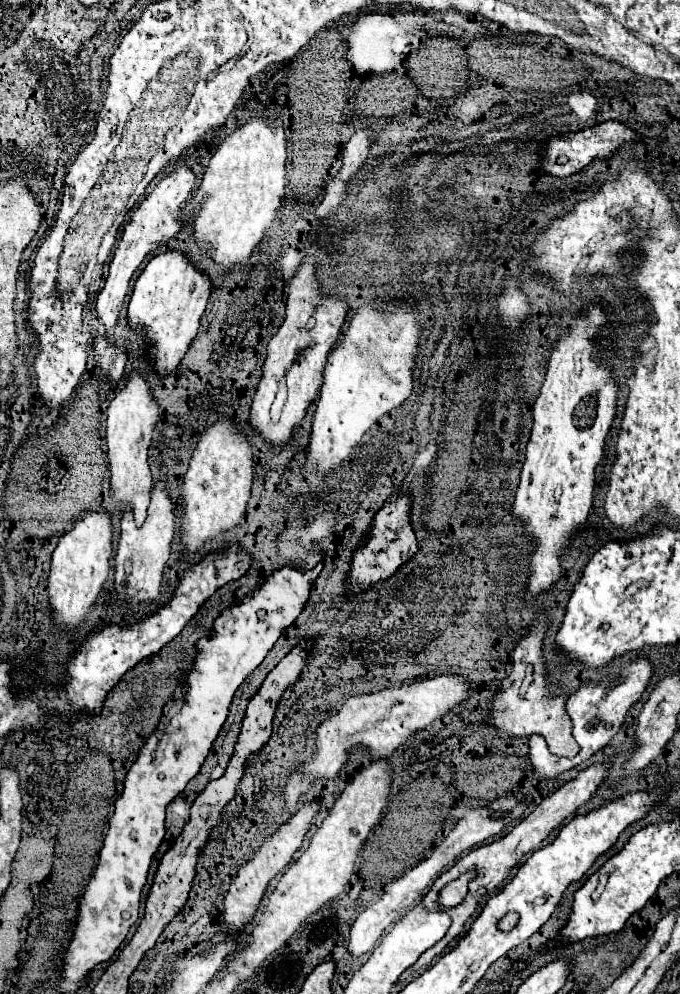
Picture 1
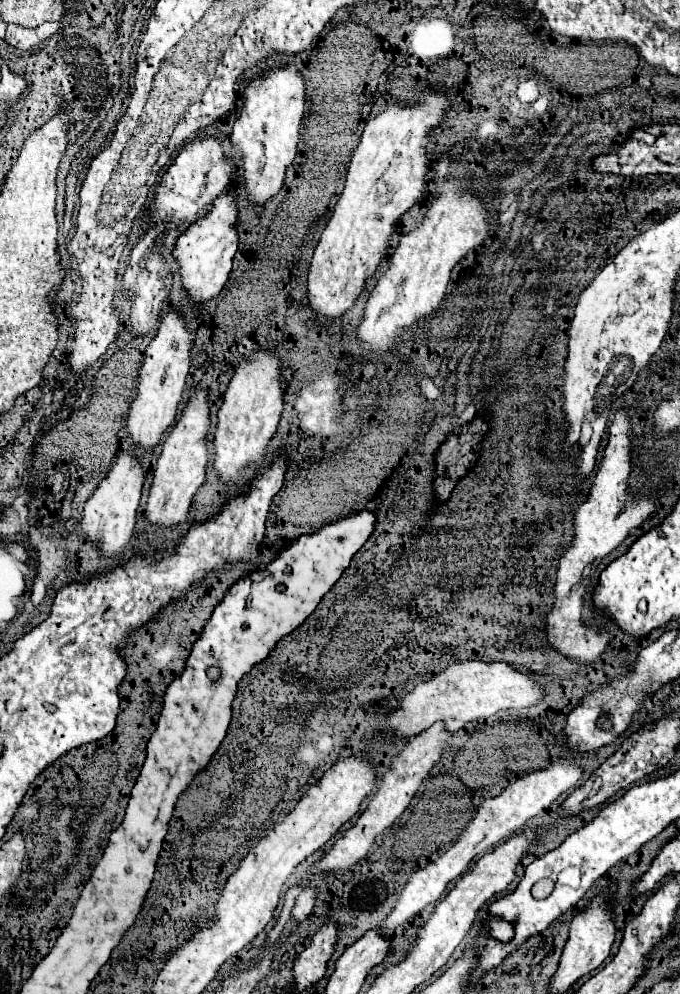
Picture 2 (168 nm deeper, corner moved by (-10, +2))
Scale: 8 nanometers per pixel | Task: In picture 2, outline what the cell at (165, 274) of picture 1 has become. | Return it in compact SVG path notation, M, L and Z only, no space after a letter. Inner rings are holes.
M223 195L219 197L219 201L215 201L213 211L199 223L193 223L175 243L173 259L179 265L181 287L191 297L195 309L205 305L209 299L215 299L229 279L231 261L237 251L237 239L239 239L235 225L237 225L235 201L229 195Z

